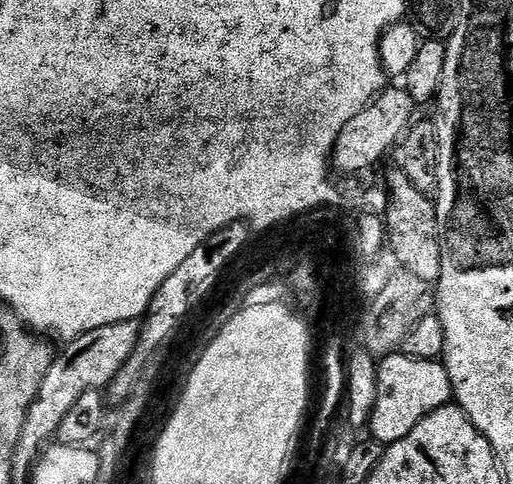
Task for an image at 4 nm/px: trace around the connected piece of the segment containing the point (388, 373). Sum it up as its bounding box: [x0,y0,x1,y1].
[368,354,451,446]

